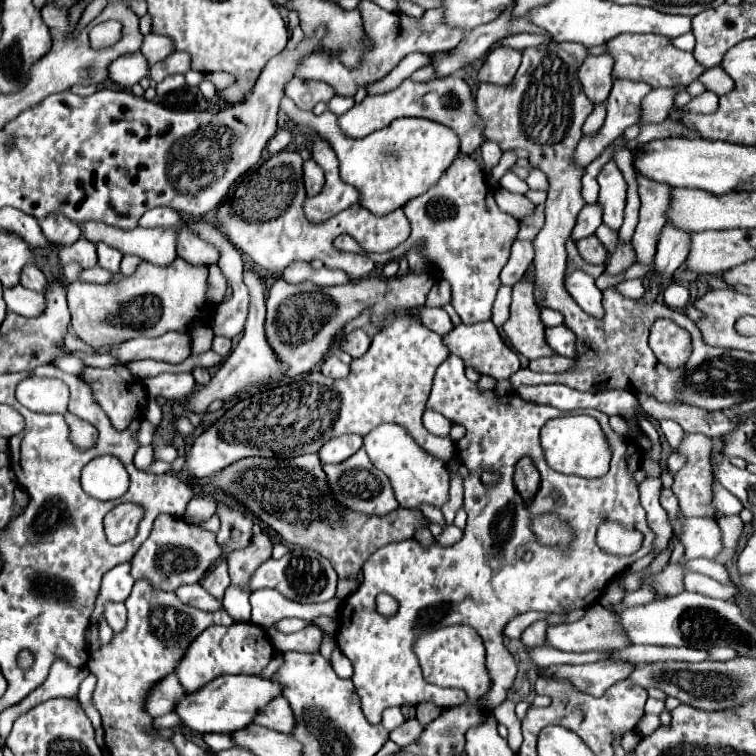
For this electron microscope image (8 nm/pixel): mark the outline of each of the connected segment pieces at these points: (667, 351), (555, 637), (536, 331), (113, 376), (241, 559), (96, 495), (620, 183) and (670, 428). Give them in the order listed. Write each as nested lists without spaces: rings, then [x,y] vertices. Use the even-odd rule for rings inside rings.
[[[657,319],[653,323],[649,345],[655,357],[669,369],[683,367],[691,355],[691,335],[669,319]]]
[[[599,603],[591,605],[581,621],[569,623],[569,625],[550,626],[546,633],[546,644],[561,651],[573,651],[573,653],[585,653],[585,651],[603,651],[603,653],[617,653],[619,651],[619,635],[621,635],[621,649],[629,647],[631,641],[619,627],[619,617],[617,613],[611,613],[603,609]]]
[[[519,281],[513,285],[511,315],[503,325],[503,331],[507,333],[513,349],[523,353],[527,359],[555,355],[555,351],[545,341],[541,309],[535,303],[531,283]]]
[[[89,367],[85,369],[83,379],[93,385],[95,399],[105,409],[115,429],[125,429],[129,421],[143,415],[143,407],[147,403],[143,383],[125,367]]]
[[[253,533],[251,541],[247,547],[231,551],[227,555],[227,563],[229,563],[229,575],[231,575],[231,583],[239,589],[247,589],[251,575],[255,573],[255,569],[271,559],[271,551],[273,551],[273,543],[265,533]]]
[[[101,455],[85,465],[81,473],[81,485],[83,485],[83,491],[93,499],[113,501],[127,493],[129,473],[117,457]]]
[[[609,161],[601,169],[601,191],[599,203],[603,205],[603,223],[613,231],[619,231],[623,223],[623,209],[625,209],[625,195],[627,195],[627,181],[619,171],[615,161]]]
[[[661,421],[661,429],[663,429],[669,445],[671,445],[673,449],[677,449],[677,447],[681,445],[683,437],[685,437],[685,431],[681,429],[681,425],[677,425],[675,421]]]

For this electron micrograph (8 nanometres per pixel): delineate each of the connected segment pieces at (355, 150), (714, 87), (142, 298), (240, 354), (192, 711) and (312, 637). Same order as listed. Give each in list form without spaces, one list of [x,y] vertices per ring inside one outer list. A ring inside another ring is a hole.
[[[287,97],[281,99],[281,109],[289,115],[293,123],[303,129],[311,129],[329,141],[339,159],[341,179],[359,191],[359,205],[377,217],[383,217],[409,199],[425,193],[439,177],[447,171],[459,153],[459,139],[451,129],[427,119],[395,119],[389,127],[383,127],[363,139],[343,137],[337,127],[337,115],[325,111],[323,115],[313,115],[311,111],[301,111]]]
[[[721,67],[707,69],[705,75],[699,77],[699,81],[701,81],[709,91],[715,91],[717,95],[729,93],[729,91],[733,89],[733,81],[731,81],[731,77],[729,77]]]
[[[177,257],[167,267],[141,261],[131,277],[117,283],[69,283],[67,303],[71,311],[71,327],[81,341],[93,349],[111,347],[137,337],[159,337],[167,331],[185,331],[193,319],[209,319],[207,309],[207,269],[187,265]]]
[[[245,269],[243,281],[245,281],[245,285],[249,289],[249,299],[251,299],[243,337],[237,343],[237,347],[231,351],[231,355],[225,359],[221,369],[211,377],[211,381],[207,385],[197,387],[187,401],[179,403],[189,413],[203,415],[211,401],[215,401],[215,399],[223,399],[225,401],[225,399],[233,397],[243,387],[255,387],[255,385],[279,381],[279,377],[287,371],[287,365],[283,365],[275,357],[275,353],[271,353],[271,347],[267,347],[267,339],[265,339],[265,285],[263,285],[263,279],[261,279],[261,275],[257,271]]]
[[[223,675],[197,693],[187,695],[177,705],[177,713],[189,729],[197,733],[233,733],[245,729],[253,723],[255,715],[259,715],[267,703],[275,697],[283,695],[283,685],[271,679],[263,679],[259,675]]]
[[[307,625],[305,629],[291,633],[291,635],[279,633],[273,627],[267,633],[269,633],[277,651],[307,651],[307,653],[319,651],[321,633],[315,633],[315,625]]]

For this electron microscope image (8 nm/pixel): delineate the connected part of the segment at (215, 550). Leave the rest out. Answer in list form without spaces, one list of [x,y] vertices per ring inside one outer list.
[[[161,513],[155,519],[153,531],[145,545],[131,559],[131,577],[147,579],[159,591],[175,591],[187,583],[199,583],[207,569],[223,557],[219,543],[215,541],[215,533],[205,529],[189,527],[183,519]]]

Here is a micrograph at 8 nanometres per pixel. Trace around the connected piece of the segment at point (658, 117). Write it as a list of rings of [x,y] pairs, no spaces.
[[[673,87],[673,89],[651,89],[651,93],[643,99],[643,111],[639,125],[647,123],[663,123],[667,119],[669,109],[673,107],[673,95],[677,91],[685,91],[685,87]]]

